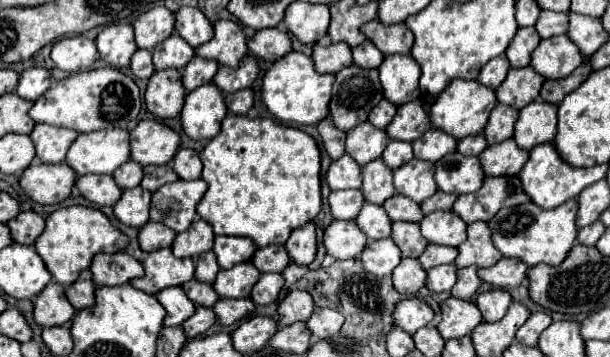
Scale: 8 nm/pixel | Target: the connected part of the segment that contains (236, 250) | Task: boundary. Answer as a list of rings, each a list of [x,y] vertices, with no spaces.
[[[217,236],[213,252],[217,254],[217,262],[221,268],[231,268],[239,262],[247,262],[253,258],[257,244],[253,240],[245,240],[243,236]]]

